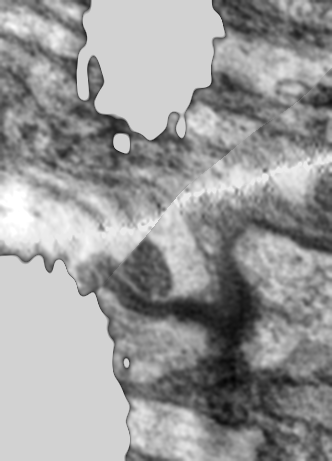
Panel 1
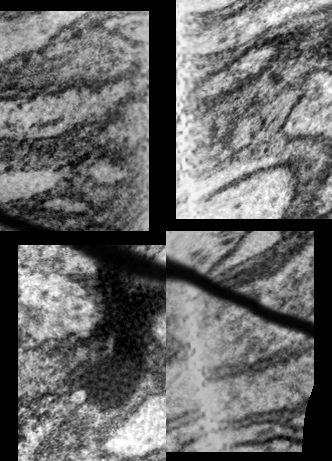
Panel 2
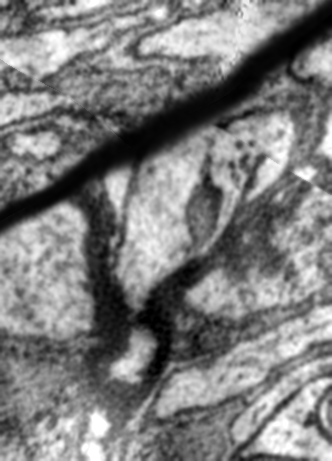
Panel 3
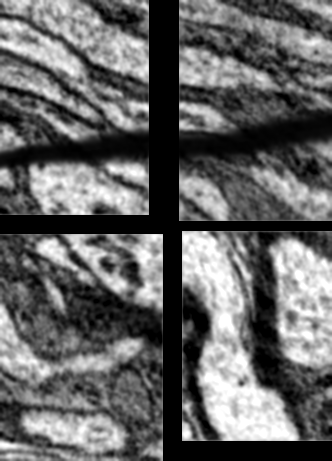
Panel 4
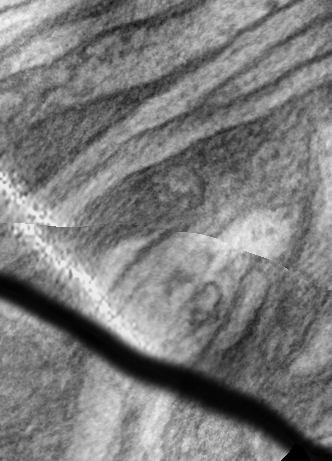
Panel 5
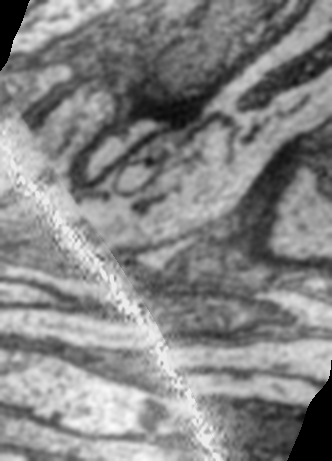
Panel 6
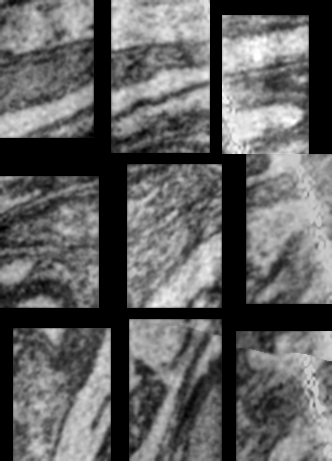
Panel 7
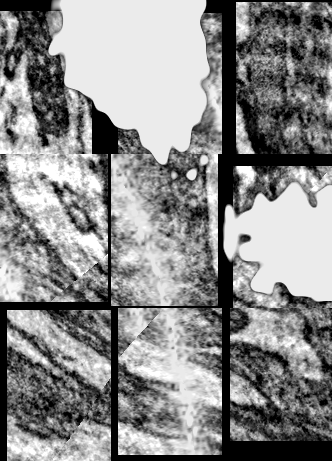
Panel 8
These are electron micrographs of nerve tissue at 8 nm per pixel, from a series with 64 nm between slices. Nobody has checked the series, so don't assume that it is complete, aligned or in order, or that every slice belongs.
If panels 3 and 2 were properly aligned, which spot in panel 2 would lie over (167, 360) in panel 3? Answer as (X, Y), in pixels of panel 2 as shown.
(147, 384)

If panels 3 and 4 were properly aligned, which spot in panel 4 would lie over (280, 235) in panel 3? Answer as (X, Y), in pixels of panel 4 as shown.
(22, 293)

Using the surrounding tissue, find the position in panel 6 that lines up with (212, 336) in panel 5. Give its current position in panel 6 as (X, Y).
(137, 144)

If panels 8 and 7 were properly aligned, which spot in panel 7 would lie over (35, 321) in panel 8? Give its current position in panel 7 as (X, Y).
(36, 184)

